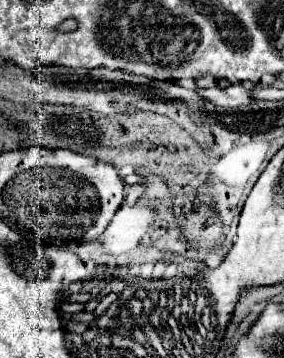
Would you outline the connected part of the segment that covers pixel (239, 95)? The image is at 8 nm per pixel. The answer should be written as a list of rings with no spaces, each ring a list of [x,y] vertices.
[[[230,85],[226,89],[222,89],[222,87],[198,89],[198,95],[220,107],[240,107],[240,105],[252,103],[252,99],[248,97],[248,91],[242,85]]]

